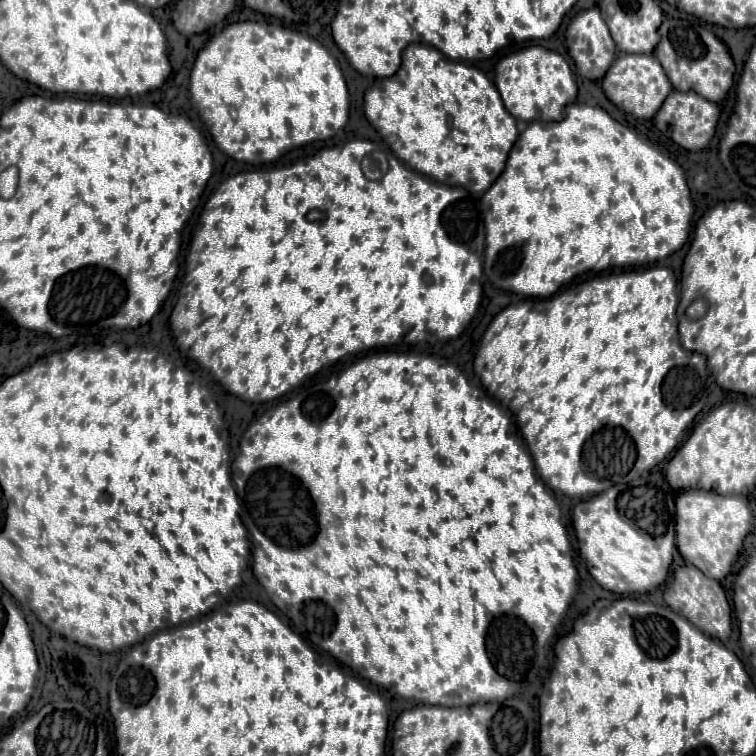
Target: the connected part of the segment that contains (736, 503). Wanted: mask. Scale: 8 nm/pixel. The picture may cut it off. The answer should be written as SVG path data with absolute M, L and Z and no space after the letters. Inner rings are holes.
M683 491L677 497L677 549L685 561L701 569L707 577L723 581L743 549L743 541L751 531L753 515L749 501L743 495L719 495L711 491ZM719 573L719 579L717 579Z

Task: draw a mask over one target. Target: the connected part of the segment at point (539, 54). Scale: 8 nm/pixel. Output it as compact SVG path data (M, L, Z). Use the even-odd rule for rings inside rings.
M527 47L509 53L495 67L495 87L505 103L505 109L519 121L557 121L561 109L575 101L577 83L569 63L555 51L543 47Z

